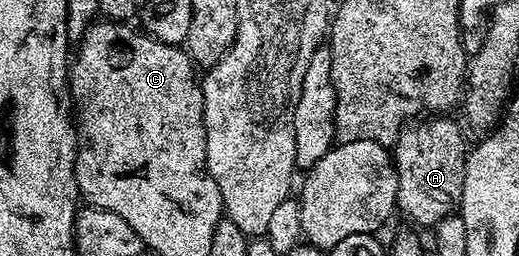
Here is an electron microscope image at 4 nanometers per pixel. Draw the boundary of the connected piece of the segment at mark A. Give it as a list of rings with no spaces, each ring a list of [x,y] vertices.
[[[430,116],[407,125],[392,147],[398,173],[397,213],[415,222],[410,223],[415,227],[427,228],[455,213],[462,200],[467,153],[468,146],[462,143],[462,134],[450,116]]]

